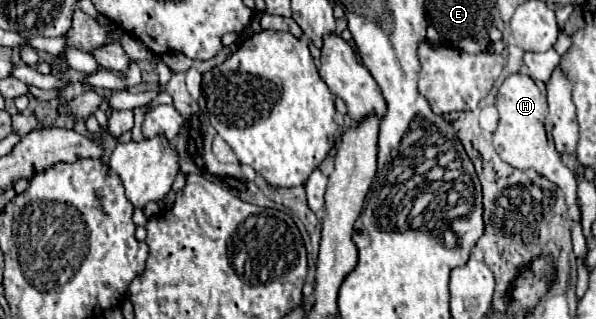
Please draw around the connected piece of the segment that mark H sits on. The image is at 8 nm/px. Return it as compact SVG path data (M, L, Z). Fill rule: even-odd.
M514 73L514 75L506 77L506 81L498 89L496 109L500 115L500 121L494 131L494 149L498 151L500 159L516 169L522 169L522 171L534 169L542 177L556 183L566 195L570 219L578 221L580 209L578 209L578 201L576 201L576 179L570 173L570 169L562 163L562 157L554 149L554 143L550 143L546 137L546 129L544 129L544 119L548 115L546 95L536 87L536 83L528 75Z

